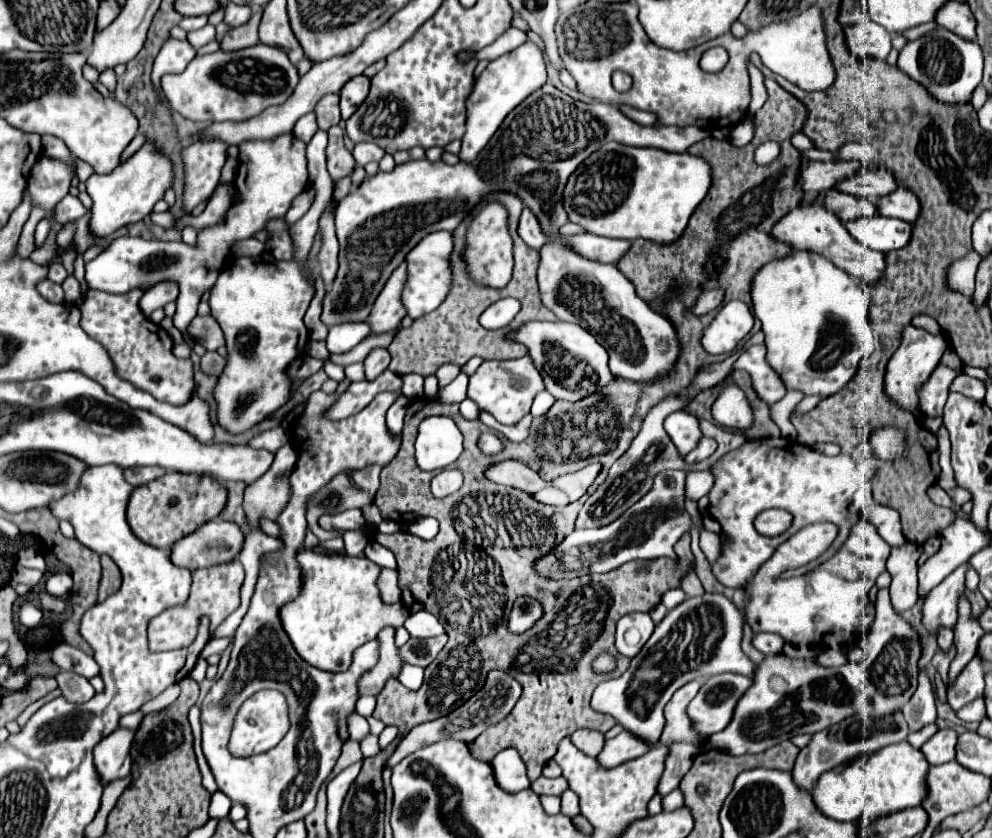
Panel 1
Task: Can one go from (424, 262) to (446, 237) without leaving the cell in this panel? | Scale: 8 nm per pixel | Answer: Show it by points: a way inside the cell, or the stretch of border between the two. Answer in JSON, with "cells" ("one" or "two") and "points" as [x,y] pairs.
{"cells":"one","points":[[430,249]]}

